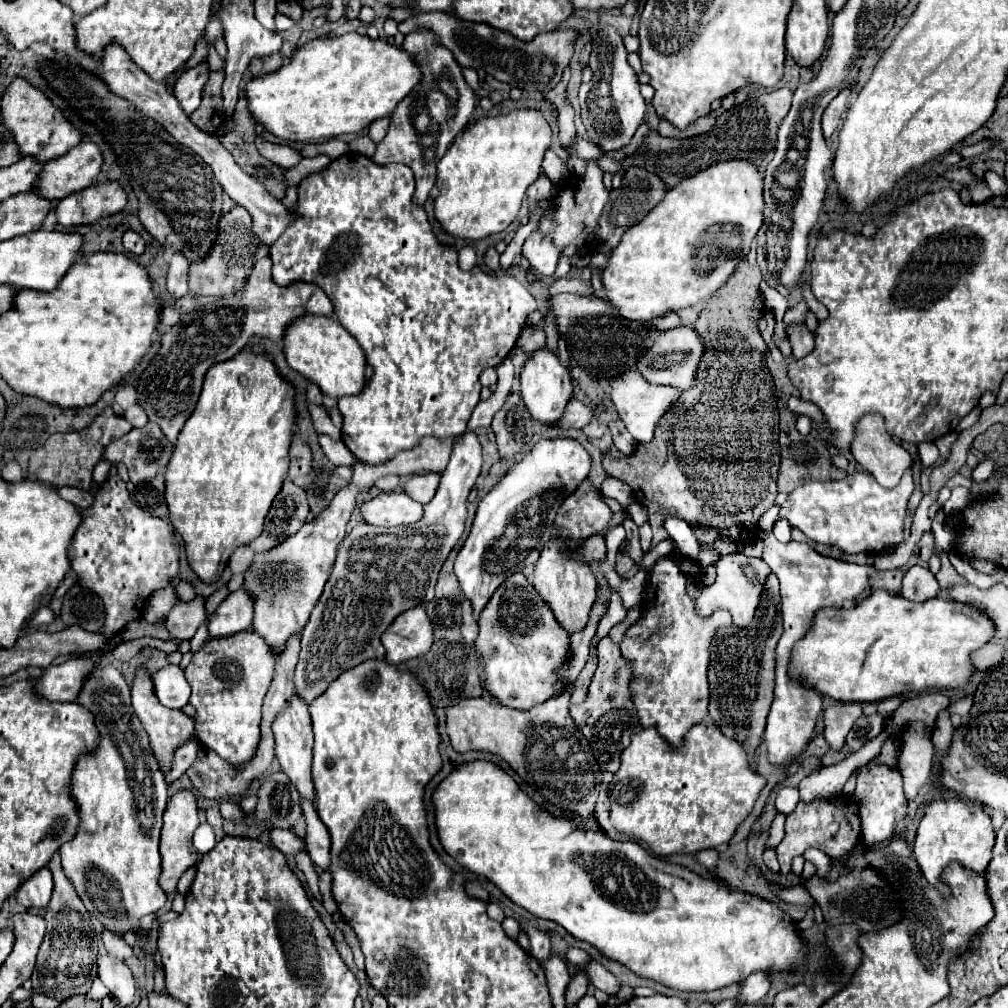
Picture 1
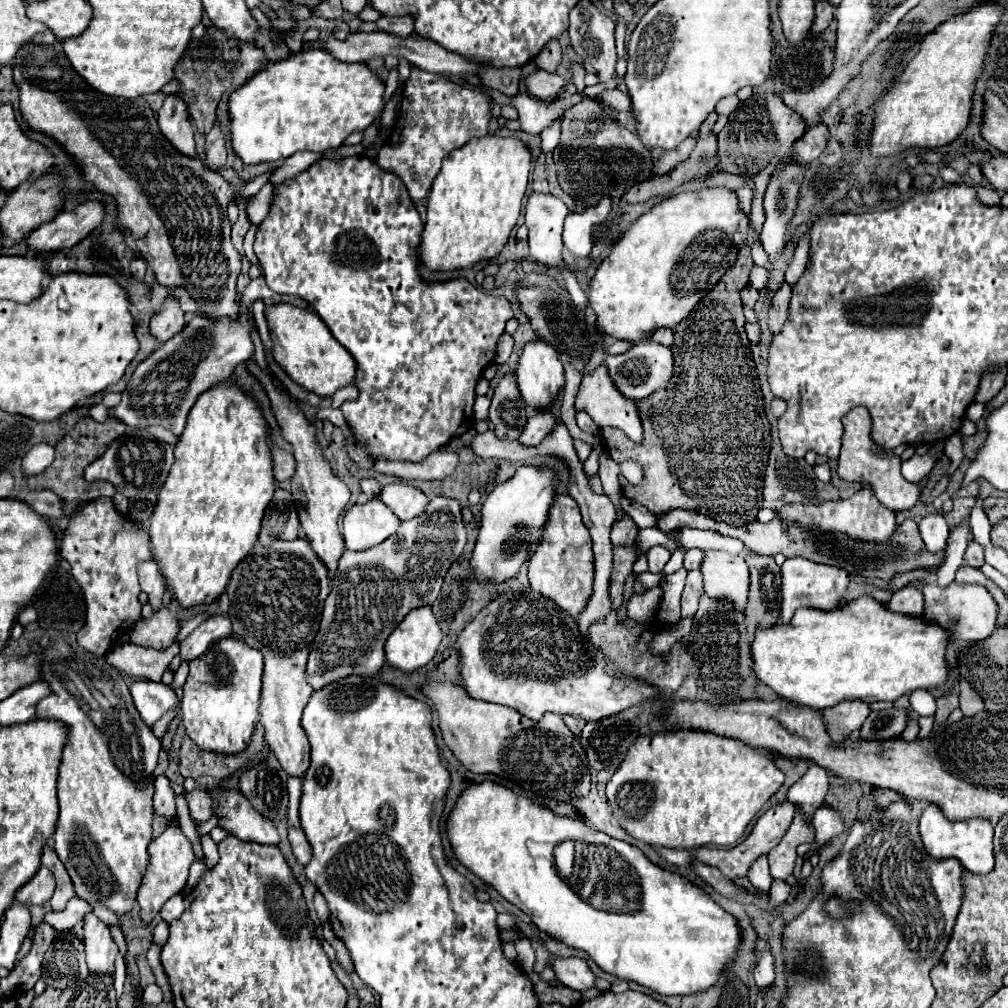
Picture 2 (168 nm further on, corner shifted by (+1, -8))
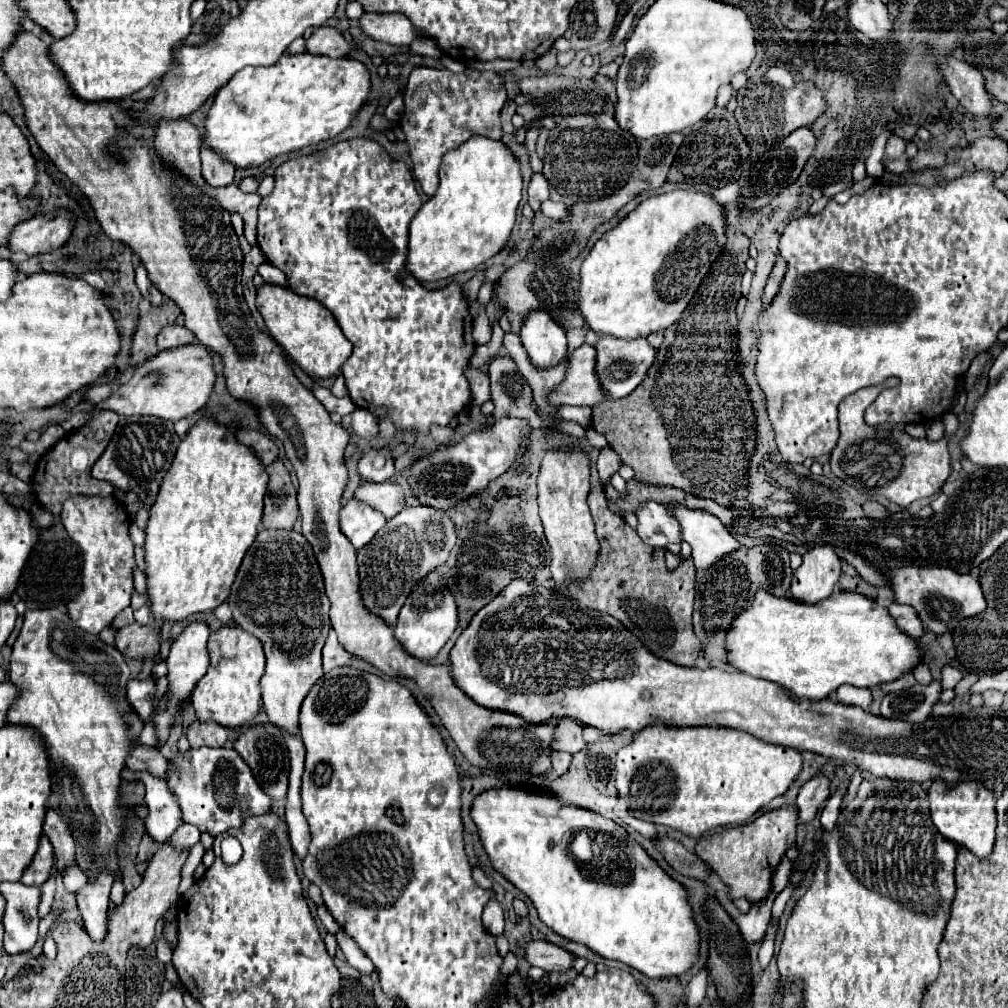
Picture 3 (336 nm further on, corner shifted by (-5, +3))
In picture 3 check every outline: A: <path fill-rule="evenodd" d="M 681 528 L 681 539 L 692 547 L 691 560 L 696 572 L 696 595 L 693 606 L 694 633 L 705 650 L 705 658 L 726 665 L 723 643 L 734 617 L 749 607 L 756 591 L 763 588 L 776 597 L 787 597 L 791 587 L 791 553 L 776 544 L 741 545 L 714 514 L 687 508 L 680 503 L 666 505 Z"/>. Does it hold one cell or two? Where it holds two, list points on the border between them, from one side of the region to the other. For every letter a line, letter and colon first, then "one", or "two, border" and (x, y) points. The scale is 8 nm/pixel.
A: two, border (740, 544), (736, 550), (732, 550), (707, 567), (697, 570)

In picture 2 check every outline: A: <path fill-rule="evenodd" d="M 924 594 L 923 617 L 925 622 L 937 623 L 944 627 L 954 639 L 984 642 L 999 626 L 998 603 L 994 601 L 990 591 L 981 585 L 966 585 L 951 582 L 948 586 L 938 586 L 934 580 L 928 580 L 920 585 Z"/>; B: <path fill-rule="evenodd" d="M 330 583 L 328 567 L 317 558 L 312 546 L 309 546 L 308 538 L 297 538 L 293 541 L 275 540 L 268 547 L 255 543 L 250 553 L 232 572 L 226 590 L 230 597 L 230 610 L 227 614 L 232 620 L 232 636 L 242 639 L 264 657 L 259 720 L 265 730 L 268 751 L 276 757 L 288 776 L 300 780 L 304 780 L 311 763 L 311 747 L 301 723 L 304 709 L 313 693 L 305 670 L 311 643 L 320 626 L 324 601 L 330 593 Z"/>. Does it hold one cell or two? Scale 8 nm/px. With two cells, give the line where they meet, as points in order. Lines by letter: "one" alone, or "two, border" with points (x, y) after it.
A: one
B: one

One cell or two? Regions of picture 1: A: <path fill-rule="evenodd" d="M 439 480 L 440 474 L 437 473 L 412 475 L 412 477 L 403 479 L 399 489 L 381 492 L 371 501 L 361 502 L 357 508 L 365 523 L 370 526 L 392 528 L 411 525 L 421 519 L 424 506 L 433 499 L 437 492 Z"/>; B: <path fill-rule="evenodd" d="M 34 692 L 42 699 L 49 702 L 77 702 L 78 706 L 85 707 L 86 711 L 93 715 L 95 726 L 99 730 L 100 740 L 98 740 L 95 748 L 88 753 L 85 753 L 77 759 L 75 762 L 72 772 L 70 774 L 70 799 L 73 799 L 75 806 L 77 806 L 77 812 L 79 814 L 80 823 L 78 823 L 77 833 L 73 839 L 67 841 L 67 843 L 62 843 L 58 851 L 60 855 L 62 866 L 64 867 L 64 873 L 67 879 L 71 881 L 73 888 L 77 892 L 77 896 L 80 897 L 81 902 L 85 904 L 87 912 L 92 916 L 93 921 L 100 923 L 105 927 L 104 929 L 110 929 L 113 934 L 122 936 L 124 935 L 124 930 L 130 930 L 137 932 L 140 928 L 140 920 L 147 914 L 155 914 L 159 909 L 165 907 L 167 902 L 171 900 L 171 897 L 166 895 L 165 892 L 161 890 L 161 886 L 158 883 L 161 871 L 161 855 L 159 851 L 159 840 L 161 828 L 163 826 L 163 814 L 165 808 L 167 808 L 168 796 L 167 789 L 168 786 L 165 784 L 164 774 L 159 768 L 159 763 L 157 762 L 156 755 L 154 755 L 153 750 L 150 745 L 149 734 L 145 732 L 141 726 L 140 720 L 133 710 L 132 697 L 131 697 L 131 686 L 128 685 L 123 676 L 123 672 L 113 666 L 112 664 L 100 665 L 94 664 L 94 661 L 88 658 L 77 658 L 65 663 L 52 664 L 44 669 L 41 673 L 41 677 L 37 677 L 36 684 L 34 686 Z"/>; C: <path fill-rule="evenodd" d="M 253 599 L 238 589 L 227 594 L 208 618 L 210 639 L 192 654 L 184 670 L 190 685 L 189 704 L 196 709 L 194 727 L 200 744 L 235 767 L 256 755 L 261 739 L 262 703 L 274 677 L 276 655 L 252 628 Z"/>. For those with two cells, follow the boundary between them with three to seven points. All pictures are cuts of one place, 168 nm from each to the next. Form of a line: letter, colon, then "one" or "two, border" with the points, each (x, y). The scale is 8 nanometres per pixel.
A: two, border (399, 489), (411, 498), (423, 506)
B: two, border (94, 664), (81, 681), (76, 701)
C: two, border (249, 630), (240, 630), (231, 635), (217, 636), (210, 639)

